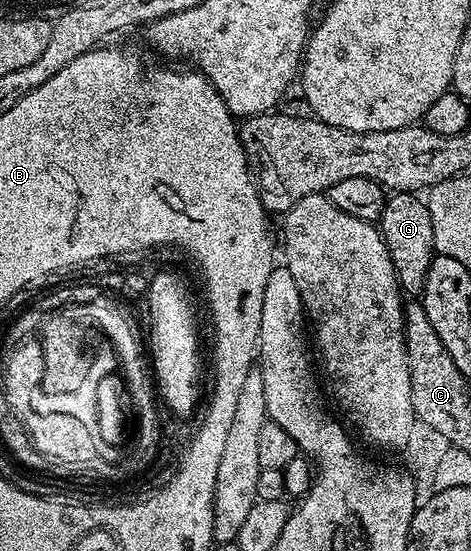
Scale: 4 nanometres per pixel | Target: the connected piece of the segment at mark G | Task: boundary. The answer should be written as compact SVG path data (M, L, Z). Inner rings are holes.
M395 192L384 201L377 225L385 240L385 248L389 248L399 289L404 295L422 295L425 280L429 276L429 264L436 255L433 244L433 228L436 224L429 217L426 201L418 193Z

